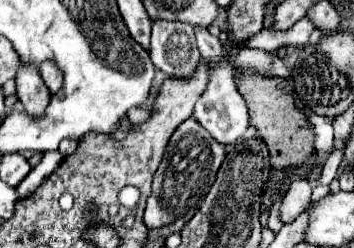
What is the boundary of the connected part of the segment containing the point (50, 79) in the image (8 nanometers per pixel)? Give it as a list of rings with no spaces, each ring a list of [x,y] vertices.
[[[43,61],[39,71],[41,71],[45,85],[51,89],[51,93],[57,93],[63,85],[63,71],[53,61]]]

